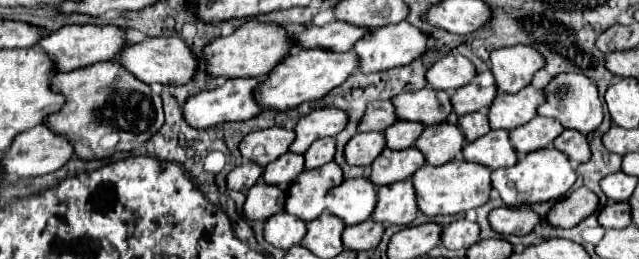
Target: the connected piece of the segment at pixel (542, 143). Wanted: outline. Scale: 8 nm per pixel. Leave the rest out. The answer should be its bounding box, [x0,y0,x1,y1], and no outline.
[509,116,563,156]

